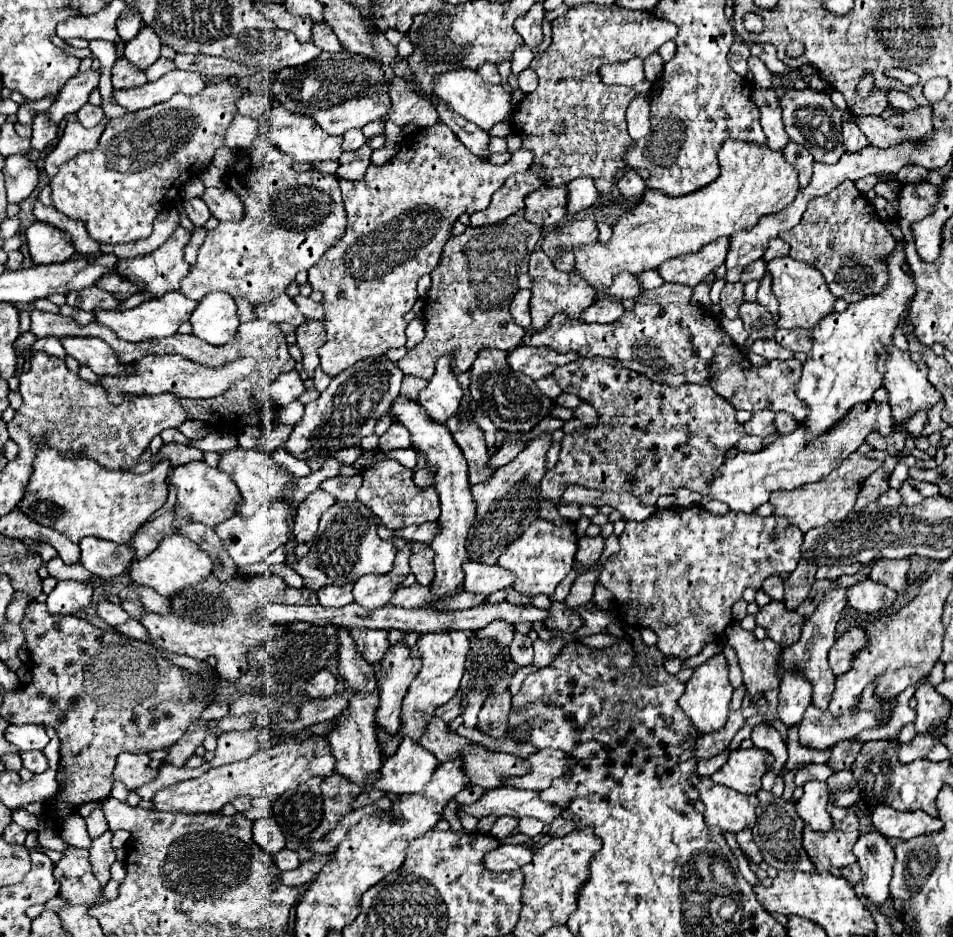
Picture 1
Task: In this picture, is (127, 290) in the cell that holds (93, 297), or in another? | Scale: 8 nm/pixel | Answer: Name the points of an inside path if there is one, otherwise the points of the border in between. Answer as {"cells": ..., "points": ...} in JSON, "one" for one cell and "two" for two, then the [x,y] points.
{"cells":"two","points":[[96,285],[96,288],[100,288],[100,290],[105,290],[106,292],[109,292],[112,296],[115,296],[116,300],[119,300],[119,302]]}

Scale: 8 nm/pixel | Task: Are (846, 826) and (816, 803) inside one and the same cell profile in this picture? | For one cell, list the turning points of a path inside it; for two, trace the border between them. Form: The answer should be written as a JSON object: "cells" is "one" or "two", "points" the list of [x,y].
{"cells":"two","points":[[805,825],[808,825],[812,830],[823,833],[832,831],[834,819],[830,816],[830,811],[828,810],[830,802]]}

